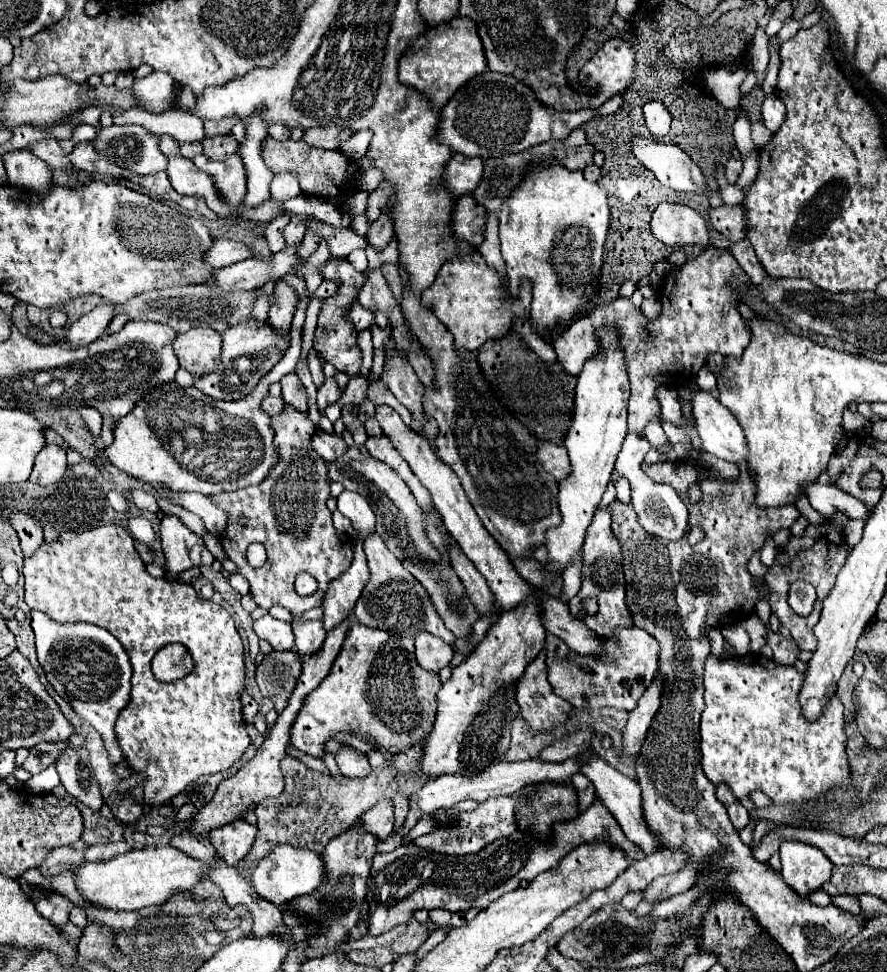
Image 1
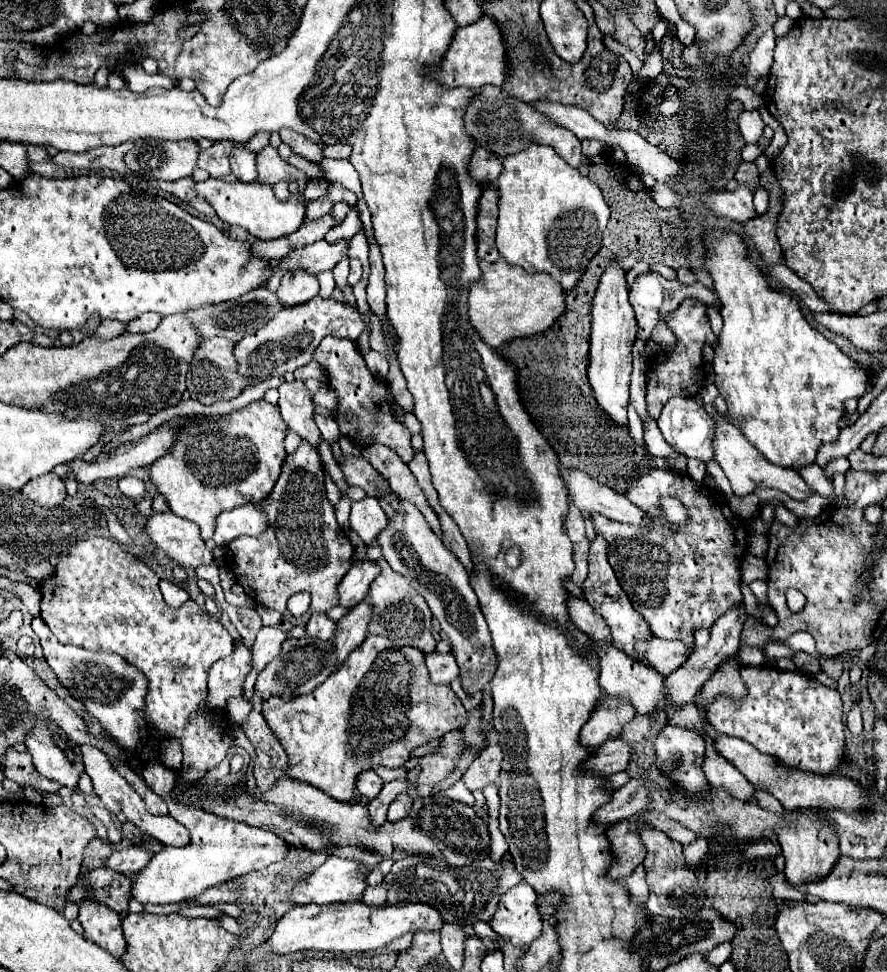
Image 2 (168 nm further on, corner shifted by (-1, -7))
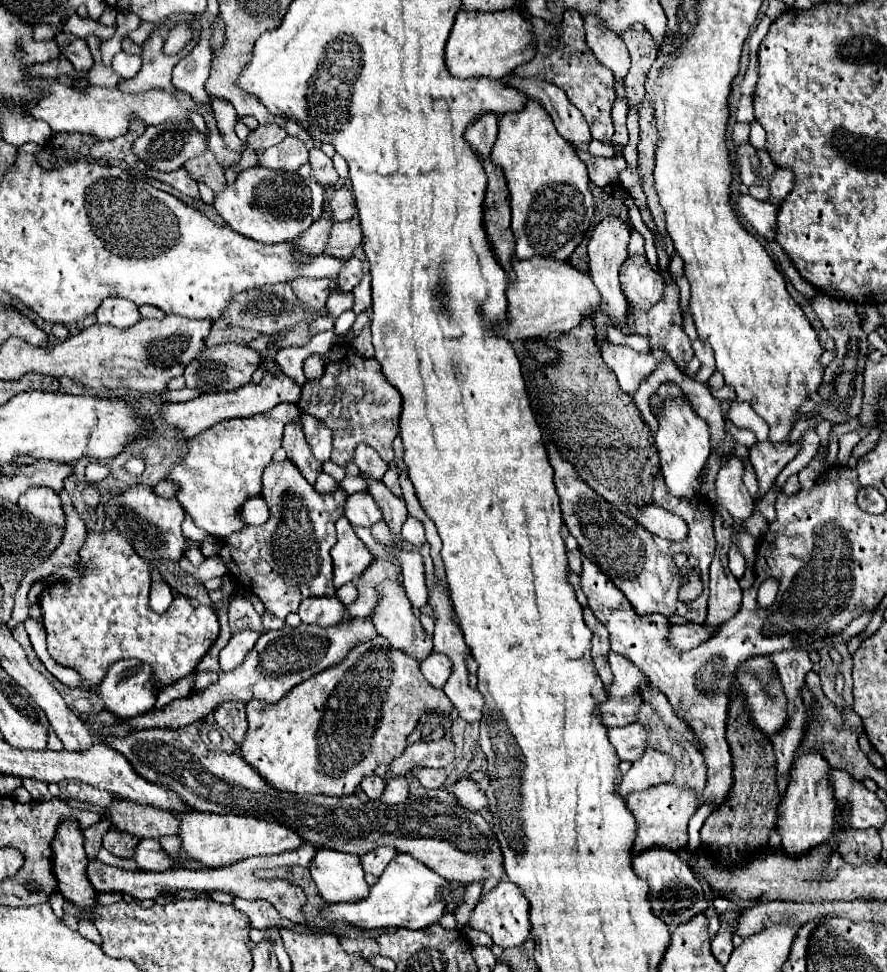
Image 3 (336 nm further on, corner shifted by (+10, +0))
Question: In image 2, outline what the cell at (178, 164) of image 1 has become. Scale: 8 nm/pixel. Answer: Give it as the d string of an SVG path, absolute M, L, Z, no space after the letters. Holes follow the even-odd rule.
M209 178L205 182L197 182L197 192L209 200L209 204L215 208L217 216L233 226L245 228L251 236L259 240L275 240L287 234L297 232L297 228L305 220L305 198L301 192L291 192L287 200L279 200L273 192L273 186L253 182L223 182Z

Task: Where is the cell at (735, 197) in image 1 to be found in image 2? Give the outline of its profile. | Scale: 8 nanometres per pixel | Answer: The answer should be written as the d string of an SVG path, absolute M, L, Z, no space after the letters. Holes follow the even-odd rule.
M759 186L759 188L755 190L755 194L753 194L753 204L755 204L755 208L757 208L759 214L765 214L765 210L767 210L767 206L769 206L769 194L767 194L765 188Z

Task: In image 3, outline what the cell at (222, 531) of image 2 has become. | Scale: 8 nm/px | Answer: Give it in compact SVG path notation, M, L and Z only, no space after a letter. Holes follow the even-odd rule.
M252 497L240 507L238 517L244 521L244 525L262 525L268 519L268 505L262 497Z

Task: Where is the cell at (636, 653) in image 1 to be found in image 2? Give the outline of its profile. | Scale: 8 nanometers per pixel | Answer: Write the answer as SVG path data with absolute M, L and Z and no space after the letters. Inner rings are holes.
M651 638L637 642L639 656L649 660L649 666L657 670L661 676L669 676L689 658L689 646L681 644L681 640L663 640Z

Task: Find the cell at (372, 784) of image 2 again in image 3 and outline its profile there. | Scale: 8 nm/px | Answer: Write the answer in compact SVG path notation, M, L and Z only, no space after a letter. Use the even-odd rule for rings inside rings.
M370 775L370 777L364 777L362 779L362 783L360 783L360 787L362 787L362 791L370 797L370 799L378 799L380 795L382 795L382 791L384 791L384 781L382 781L382 777L378 777L378 775Z

